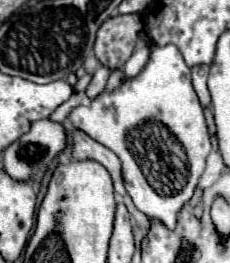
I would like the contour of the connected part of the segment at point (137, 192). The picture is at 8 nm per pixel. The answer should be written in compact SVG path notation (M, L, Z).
M151 45L149 63L137 77L125 79L121 87L113 93L103 91L91 101L89 107L73 109L69 115L69 123L73 129L87 133L91 139L105 145L121 159L125 189L133 199L135 207L149 219L159 219L169 231L173 231L179 219L179 211L193 197L199 177L205 171L207 157L211 153L211 141L203 117L203 107L191 85L191 69L179 55L179 49L175 45Z

